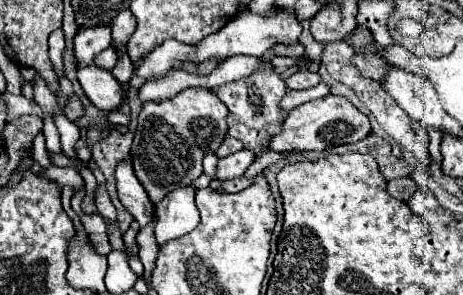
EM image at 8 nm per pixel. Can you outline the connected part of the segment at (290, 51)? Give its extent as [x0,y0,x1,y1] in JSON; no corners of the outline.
[272,45,304,57]

